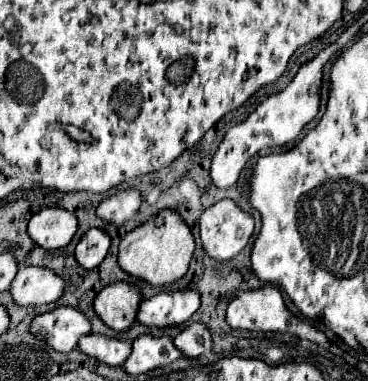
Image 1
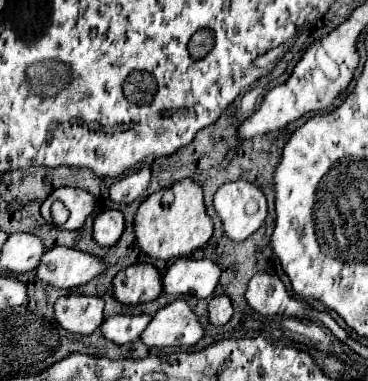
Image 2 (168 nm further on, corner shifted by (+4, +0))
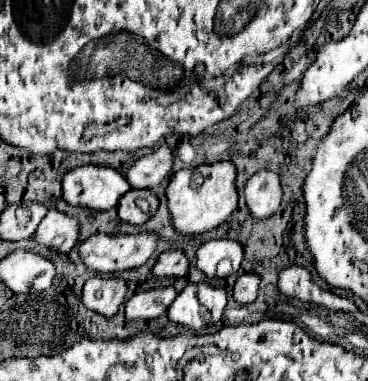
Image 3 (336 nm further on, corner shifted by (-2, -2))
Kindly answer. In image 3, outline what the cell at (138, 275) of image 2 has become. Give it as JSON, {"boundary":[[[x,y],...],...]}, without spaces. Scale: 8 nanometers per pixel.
{"boundary":[[[164,251],[156,265],[152,267],[152,277],[154,279],[164,279],[164,277],[186,277],[188,273],[188,257],[182,251]]]}

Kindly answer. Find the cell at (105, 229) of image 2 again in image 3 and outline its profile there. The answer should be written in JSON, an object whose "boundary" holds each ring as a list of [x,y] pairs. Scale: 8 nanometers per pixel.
{"boundary":[[[132,189],[128,191],[120,201],[118,201],[118,219],[122,223],[130,223],[130,225],[142,225],[150,219],[150,211],[148,211],[148,203],[152,203],[152,195],[146,191],[138,191]]]}

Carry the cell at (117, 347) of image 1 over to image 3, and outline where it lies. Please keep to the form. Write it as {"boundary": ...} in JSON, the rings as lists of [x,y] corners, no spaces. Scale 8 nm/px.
{"boundary":[[[160,287],[160,289],[150,289],[144,293],[136,293],[128,303],[126,303],[126,321],[144,321],[150,323],[152,319],[160,317],[166,313],[168,305],[174,301],[176,291],[172,287]]]}

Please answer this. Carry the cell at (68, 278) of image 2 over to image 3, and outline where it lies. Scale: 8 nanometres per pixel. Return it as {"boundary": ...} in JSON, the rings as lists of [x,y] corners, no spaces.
{"boundary":[[[92,235],[78,245],[78,257],[88,271],[122,273],[138,269],[156,247],[156,235]]]}

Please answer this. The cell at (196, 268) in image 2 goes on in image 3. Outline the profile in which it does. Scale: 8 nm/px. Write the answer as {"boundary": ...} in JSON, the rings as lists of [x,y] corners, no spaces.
{"boundary":[[[230,239],[206,241],[196,251],[194,267],[206,275],[206,279],[226,279],[238,271],[242,263],[242,245]]]}

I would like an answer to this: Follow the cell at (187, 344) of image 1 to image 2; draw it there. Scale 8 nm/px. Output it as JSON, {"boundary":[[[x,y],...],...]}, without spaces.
{"boundary":[[[216,295],[212,297],[212,307],[210,307],[210,323],[220,327],[224,323],[230,321],[234,313],[234,305],[232,305],[232,299],[230,295]]]}

